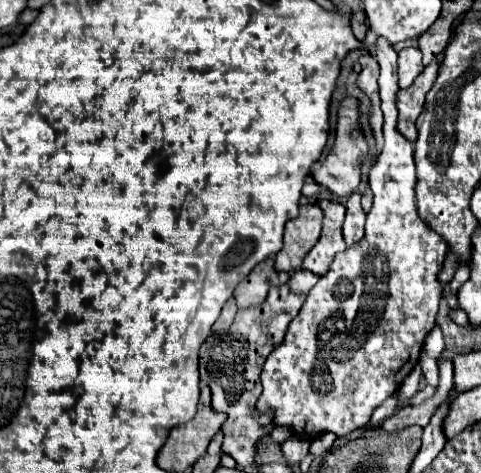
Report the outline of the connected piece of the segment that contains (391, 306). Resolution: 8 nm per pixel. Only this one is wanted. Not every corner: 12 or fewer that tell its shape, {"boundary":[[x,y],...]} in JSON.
{"boundary":[[397,53],[365,237],[261,373],[259,411],[367,427],[435,327],[449,245],[415,209]]}

